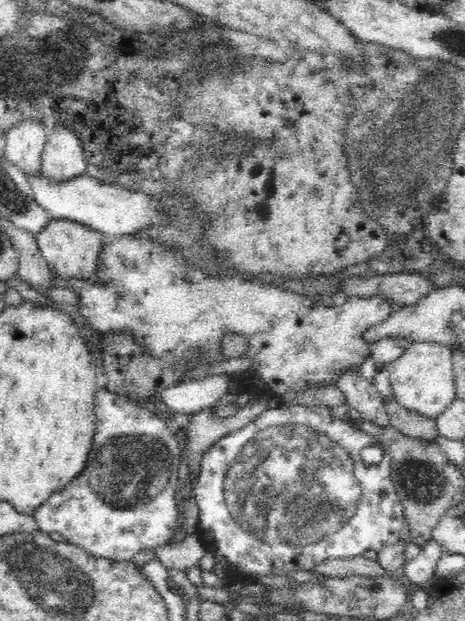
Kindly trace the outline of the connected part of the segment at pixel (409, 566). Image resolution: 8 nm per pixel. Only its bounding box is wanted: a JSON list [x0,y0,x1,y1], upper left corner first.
[405,539,445,588]

